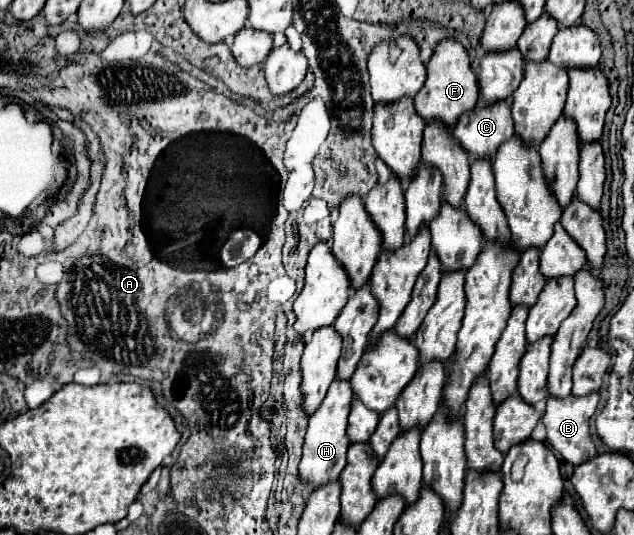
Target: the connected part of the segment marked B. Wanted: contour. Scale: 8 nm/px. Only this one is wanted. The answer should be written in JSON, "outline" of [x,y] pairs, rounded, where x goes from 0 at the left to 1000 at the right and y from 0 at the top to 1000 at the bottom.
{"outline":[[[945,731],[929,735],[923,742],[901,738],[891,746],[882,746],[882,742],[863,746],[863,761],[856,776],[856,794],[863,802],[863,824],[879,847],[888,850],[891,862],[904,869],[916,869],[920,862],[929,862],[942,847],[938,828],[932,821],[932,806],[929,806],[929,783],[942,768],[942,753],[945,753]]]}

